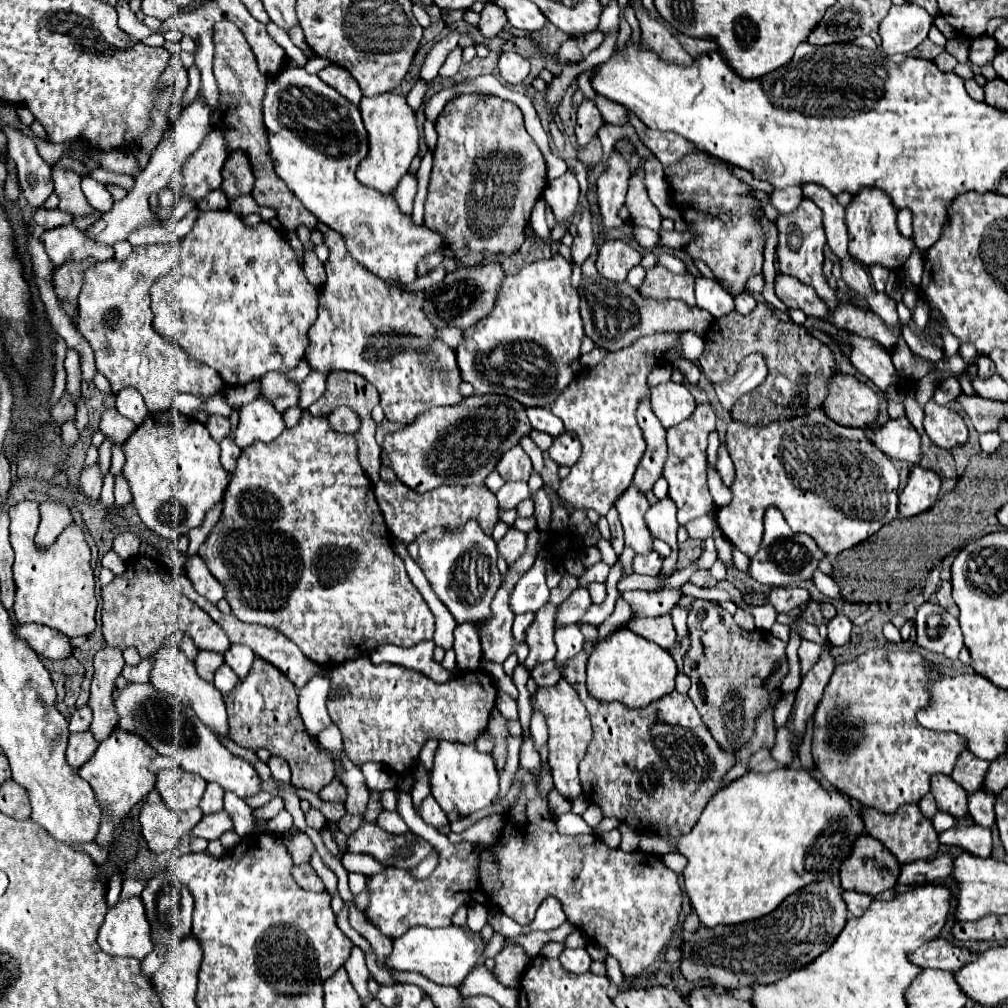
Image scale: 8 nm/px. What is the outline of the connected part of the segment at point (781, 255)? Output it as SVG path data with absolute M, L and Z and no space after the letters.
M804 201L790 215L780 215L776 227L778 227L778 247L776 247L778 271L784 275L792 275L798 281L802 281L804 285L810 285L812 289L816 289L818 297L828 305L830 311L834 311L838 307L840 299L838 299L836 291L828 285L828 281L822 273L824 245L826 245L826 235L822 229L822 211L812 201Z

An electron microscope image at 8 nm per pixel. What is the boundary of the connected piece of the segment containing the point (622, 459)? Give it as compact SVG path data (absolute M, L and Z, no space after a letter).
M656 333L638 339L634 345L616 353L608 353L594 369L578 373L550 405L550 411L562 419L566 431L574 431L582 443L582 457L570 469L570 475L560 483L558 495L570 505L582 509L594 509L604 517L614 501L630 487L634 471L646 451L642 431L636 423L638 401L650 393L646 385L648 373L658 361L664 361L668 349L678 343L676 333Z

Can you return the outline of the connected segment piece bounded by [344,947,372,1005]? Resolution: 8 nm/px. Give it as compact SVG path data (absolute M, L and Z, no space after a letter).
M354 947L350 959L346 961L344 967L346 967L348 977L350 977L350 981L352 981L352 987L356 989L356 993L358 993L360 999L362 999L362 1003L366 1005L372 997L370 997L370 993L368 993L368 977L370 977L370 971L366 969L364 953L362 953L358 947Z

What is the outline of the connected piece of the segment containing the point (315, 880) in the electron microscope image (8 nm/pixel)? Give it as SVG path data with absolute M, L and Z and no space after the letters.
M294 865L292 876L302 889L308 889L308 891L324 891L322 879L316 875L316 871L310 865Z

